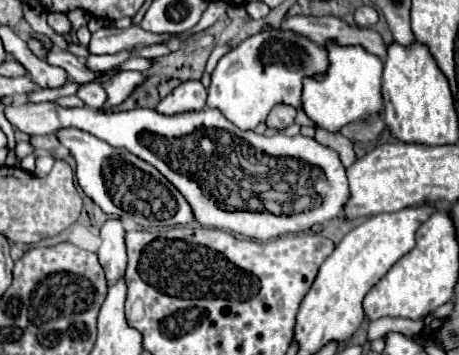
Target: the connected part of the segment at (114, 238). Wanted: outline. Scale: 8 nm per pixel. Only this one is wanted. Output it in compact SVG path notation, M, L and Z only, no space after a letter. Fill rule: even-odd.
M109 218L101 228L101 246L99 246L99 262L105 270L107 284L117 282L127 266L125 254L125 228L121 218Z

